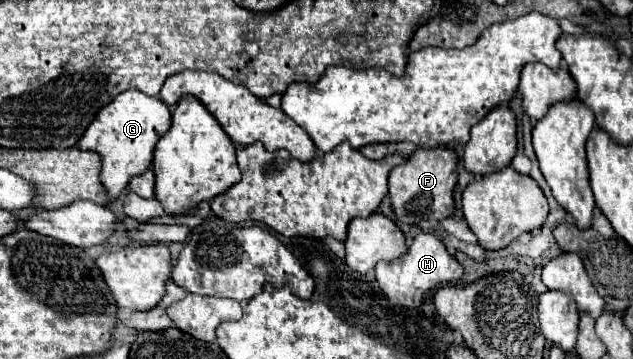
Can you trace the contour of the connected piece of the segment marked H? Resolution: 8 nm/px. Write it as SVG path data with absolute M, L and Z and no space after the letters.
M432 233L416 235L410 249L396 261L388 263L380 261L376 265L376 281L380 289L390 299L390 303L402 307L420 307L422 297L428 289L434 289L438 285L454 285L460 279L462 279L462 265L452 255L448 255L444 243Z

